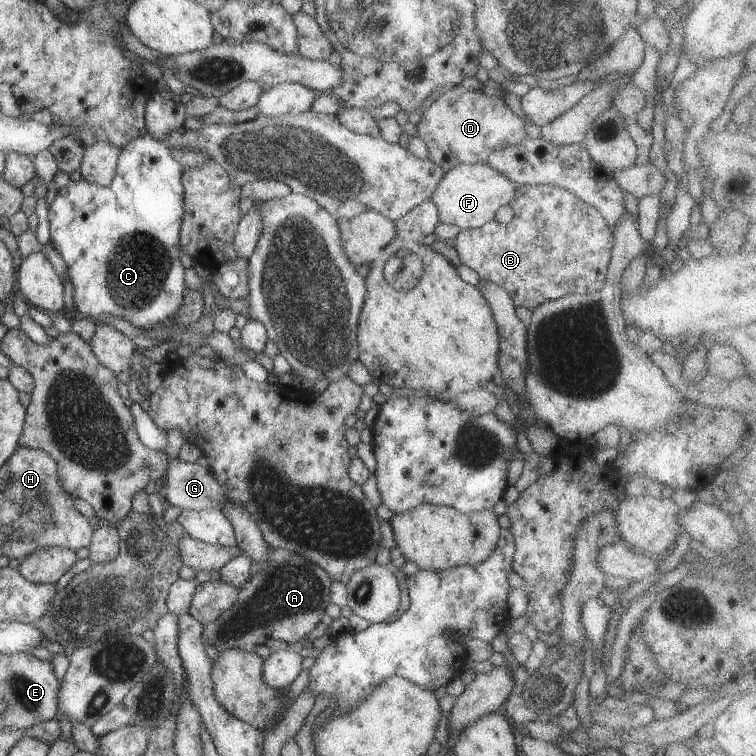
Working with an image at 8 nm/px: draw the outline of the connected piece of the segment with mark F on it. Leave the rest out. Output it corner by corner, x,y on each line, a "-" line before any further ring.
486,163
459,164
443,172
429,200
437,208
439,222
457,226
460,230
479,228
481,224
494,219
499,207
509,204
516,188
514,182
489,168

